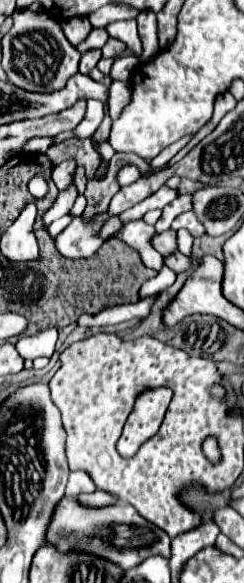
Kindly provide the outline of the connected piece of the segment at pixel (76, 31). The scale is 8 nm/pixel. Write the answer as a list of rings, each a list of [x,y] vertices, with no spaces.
[[[70,18],[70,22],[62,22],[62,30],[64,30],[66,38],[70,40],[70,44],[78,46],[90,34],[92,24],[88,22],[88,18]]]

